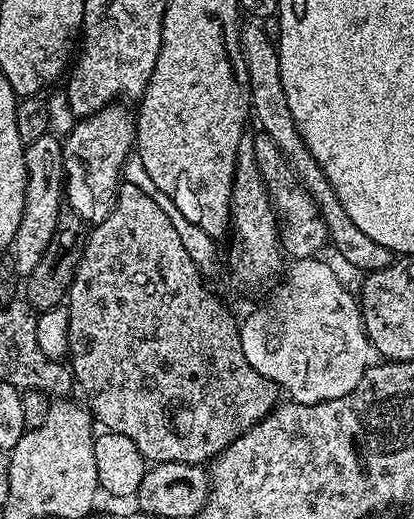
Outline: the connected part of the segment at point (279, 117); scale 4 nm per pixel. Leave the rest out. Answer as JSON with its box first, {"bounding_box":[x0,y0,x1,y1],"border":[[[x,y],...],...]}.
{"bounding_box":[239,20,393,272],"border":[[[243,20],[239,24],[239,42],[243,45],[243,66],[245,67],[245,86],[249,91],[249,110],[259,121],[258,129],[267,134],[281,148],[281,156],[293,168],[299,183],[311,194],[315,201],[316,211],[325,220],[327,237],[330,245],[335,245],[335,250],[355,270],[370,272],[385,268],[392,262],[393,255],[385,244],[377,244],[370,236],[365,236],[353,220],[349,220],[349,212],[345,212],[345,204],[337,200],[337,192],[333,192],[333,184],[329,184],[329,176],[317,164],[317,160],[309,152],[309,146],[301,136],[297,124],[293,120],[293,112],[289,112],[289,100],[285,100],[285,84],[281,84],[281,64],[276,43],[262,30],[260,23],[255,20]]]}

